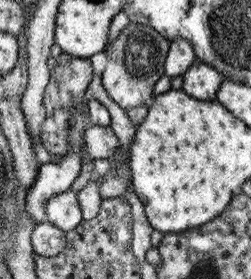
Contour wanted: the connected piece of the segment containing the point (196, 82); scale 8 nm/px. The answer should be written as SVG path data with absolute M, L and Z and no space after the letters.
M196 62L183 75L181 89L198 100L215 100L223 80L218 70L202 62Z

